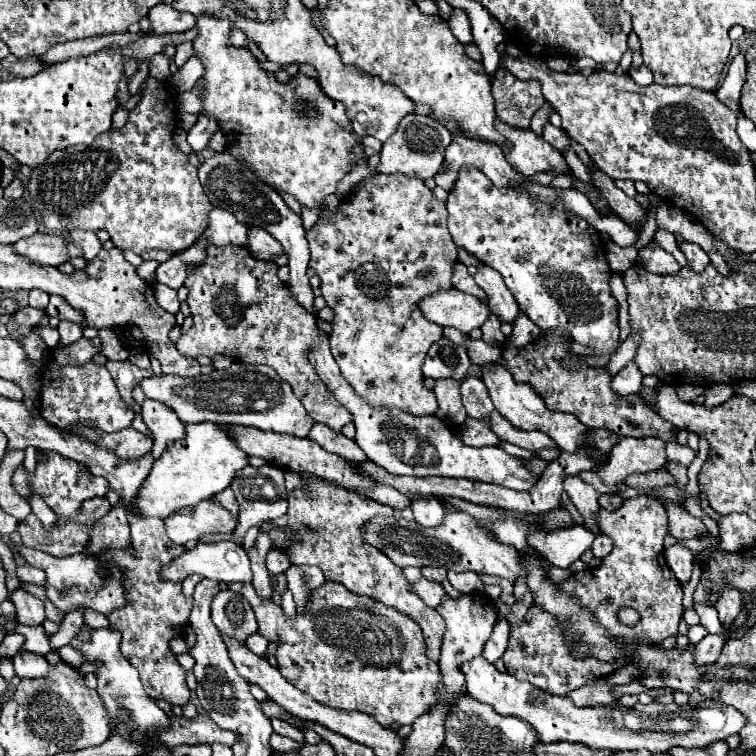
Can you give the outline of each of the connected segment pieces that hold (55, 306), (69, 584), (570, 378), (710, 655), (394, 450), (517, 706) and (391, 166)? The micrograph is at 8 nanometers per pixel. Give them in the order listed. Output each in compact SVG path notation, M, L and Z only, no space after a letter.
M51 295L51 301L49 301L49 305L47 305L47 313L49 313L49 315L55 315L55 317L59 317L59 319L77 321L77 323L81 323L81 325L85 327L85 321L83 321L81 313L77 313L77 309L71 309L61 295Z
M1 535L5 545L15 553L19 549L19 553L25 557L25 561L33 567L39 567L47 573L47 597L63 611L69 613L73 607L83 605L83 607L91 607L103 615L111 613L113 609L117 609L119 605L125 605L125 595L121 589L121 573L117 573L117 569L113 569L113 573L109 573L109 579L105 581L103 577L99 577L97 573L97 561L95 557L87 557L87 555L69 555L69 557L53 557L49 553L25 547L25 545L13 545L9 541L9 535Z
M545 333L547 339L537 341L535 345L529 345L525 349L511 349L503 345L503 359L499 361L501 365L505 365L519 381L531 383L533 389L537 389L537 393L543 397L547 409L553 411L565 411L575 415L585 427L593 427L593 429L613 429L615 433L625 433L629 437L659 437L661 441L669 443L669 441L677 441L677 427L669 421L665 421L663 417L659 417L657 413L653 413L643 401L637 401L637 397L613 397L613 391L609 389L611 385L611 373L607 369L591 369L585 363L581 363L577 359L575 353L571 353L567 349L569 337L561 337L561 333Z
M707 635L703 641L699 641L695 645L695 651L693 651L695 665L715 663L719 653L721 653L721 649L723 649L723 643L725 643L725 639L721 635Z
M329 341L315 345L309 353L309 361L321 379L327 383L329 391L353 413L353 423L357 429L355 443L365 451L365 455L381 465L391 475L411 475L411 477L465 477L471 481L495 483L515 491L529 491L541 477L533 473L523 457L513 457L499 447L467 447L463 445L453 431L439 417L415 417L401 413L399 409L381 409L375 411L361 397L357 397L343 379L331 351Z
M483 657L473 659L471 663L463 663L461 671L467 681L467 693L483 703L489 703L497 713L501 715L513 715L519 719L525 719L531 723L537 731L537 737L541 743L557 743L557 741L569 741L569 743L583 743L593 749L611 749L611 751L635 751L635 749L649 749L651 753L665 753L671 747L679 745L685 749L693 747L707 747L719 739L725 739L727 735L735 735L745 725L745 717L733 709L719 703L703 703L699 707L691 705L633 705L631 711L637 711L639 729L629 729L623 721L627 715L627 707L623 707L619 701L605 707L589 707L579 709L573 703L569 703L569 697L553 697L527 681L517 681L509 673L497 671L497 667Z
M409 113L405 119L401 119L397 131L393 133L393 137L389 137L389 141L383 143L381 149L381 163L376 169L371 169L368 164L358 165L346 175L341 183L337 186L337 194L345 196L352 187L368 176L374 176L381 173L401 173L405 177L419 177L419 179L429 179L437 173L437 169L443 163L443 155L445 149L449 147L453 135L449 133L449 129L445 125L441 125L439 121L433 121L431 117L423 117L423 115L413 115Z

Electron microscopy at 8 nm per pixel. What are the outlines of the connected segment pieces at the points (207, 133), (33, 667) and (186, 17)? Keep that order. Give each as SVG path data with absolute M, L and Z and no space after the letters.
M199 115L197 123L195 123L195 125L189 129L189 133L187 133L187 143L191 145L191 149L193 149L195 153L203 151L203 149L207 147L209 137L213 135L215 129L217 129L217 123L215 123L215 121L209 121L209 117Z
M17 653L13 657L15 665L15 675L19 679L35 679L35 677L47 677L49 673L49 663L45 657L37 653Z
M163 3L149 11L149 21L153 33L183 33L195 27L195 17L191 13L181 13Z

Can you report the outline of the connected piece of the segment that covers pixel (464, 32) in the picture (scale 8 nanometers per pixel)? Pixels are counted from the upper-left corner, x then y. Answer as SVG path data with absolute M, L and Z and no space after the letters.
M455 9L449 17L449 27L453 31L453 35L461 41L461 43L473 43L473 37L471 37L471 25L469 25L469 19L465 15L463 9Z

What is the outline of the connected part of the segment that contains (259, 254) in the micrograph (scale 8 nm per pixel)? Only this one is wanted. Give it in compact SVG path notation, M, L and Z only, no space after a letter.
M251 227L251 231L249 231L247 249L253 253L253 257L257 257L261 261L273 261L275 257L279 257L283 253L281 243L275 237L271 237L269 233L265 233L265 229L257 229L257 227Z

